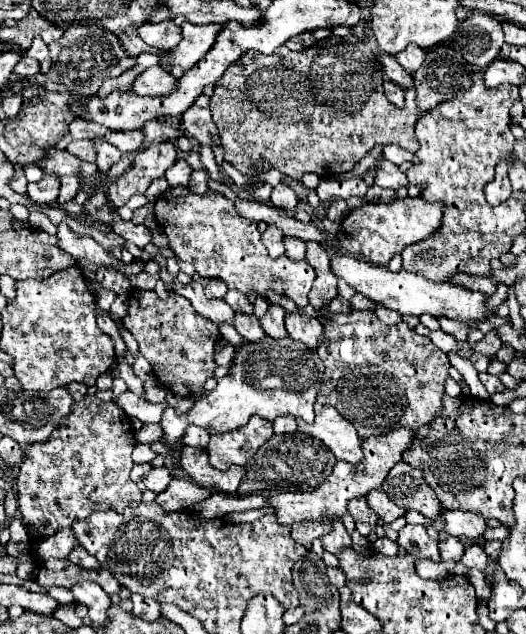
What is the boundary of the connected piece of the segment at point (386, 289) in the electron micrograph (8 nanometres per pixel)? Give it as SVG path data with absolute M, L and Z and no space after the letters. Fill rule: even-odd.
M336 254L332 258L332 272L338 278L344 278L356 292L368 296L370 300L384 304L386 308L398 310L400 314L432 314L432 316L446 316L446 318L454 318L454 320L462 320L462 322L480 322L486 320L490 316L494 316L496 312L486 312L486 294L482 292L472 292L460 286L454 286L450 282L442 282L442 284L434 284L422 276L410 274L406 270L400 272L390 272L388 268L380 268L380 266L372 266L368 262L360 262L352 256L344 256L344 254Z

